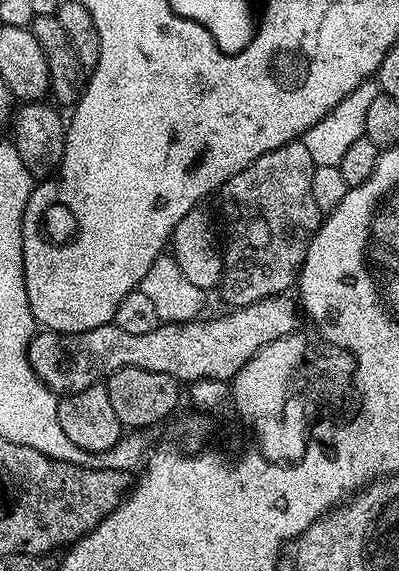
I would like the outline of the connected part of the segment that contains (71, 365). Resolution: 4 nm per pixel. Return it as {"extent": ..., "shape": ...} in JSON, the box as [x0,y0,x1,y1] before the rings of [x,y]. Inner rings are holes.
{"extent":[27,293,301,397],"shape":[[[287,293],[270,295],[267,299],[251,303],[247,307],[236,307],[226,313],[228,315],[219,315],[216,319],[200,317],[191,320],[190,323],[160,323],[149,333],[125,333],[125,329],[116,327],[114,322],[81,333],[61,333],[43,329],[31,338],[31,344],[27,346],[27,360],[39,380],[60,397],[72,395],[81,389],[89,389],[89,385],[94,383],[103,383],[108,375],[122,367],[153,369],[153,373],[165,373],[180,381],[196,379],[230,381],[247,364],[248,359],[258,355],[262,347],[269,345],[269,341],[277,341],[277,337],[296,334],[298,327],[295,326],[298,325],[299,319],[301,320],[301,311],[296,300]]]}

